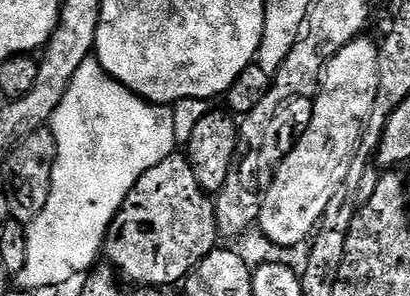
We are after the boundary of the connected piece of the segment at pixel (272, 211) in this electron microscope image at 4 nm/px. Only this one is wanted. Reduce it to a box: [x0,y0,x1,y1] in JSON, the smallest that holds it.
[259,36,379,246]

